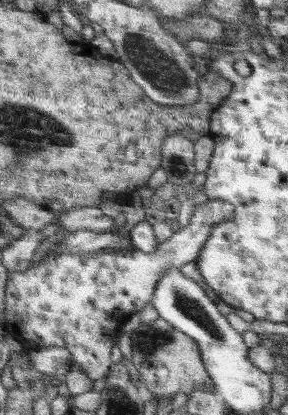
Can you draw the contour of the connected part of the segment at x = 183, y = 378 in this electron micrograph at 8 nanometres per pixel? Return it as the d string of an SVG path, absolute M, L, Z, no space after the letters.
M158 317L158 319L149 322L142 322L140 326L133 330L131 334L132 344L132 362L141 369L146 364L157 362L170 372L172 390L190 395L198 392L198 389L206 389L206 392L216 393L213 380L210 374L206 372L206 366L203 364L199 346L197 342L187 334L184 334L175 325L170 324L167 320Z

